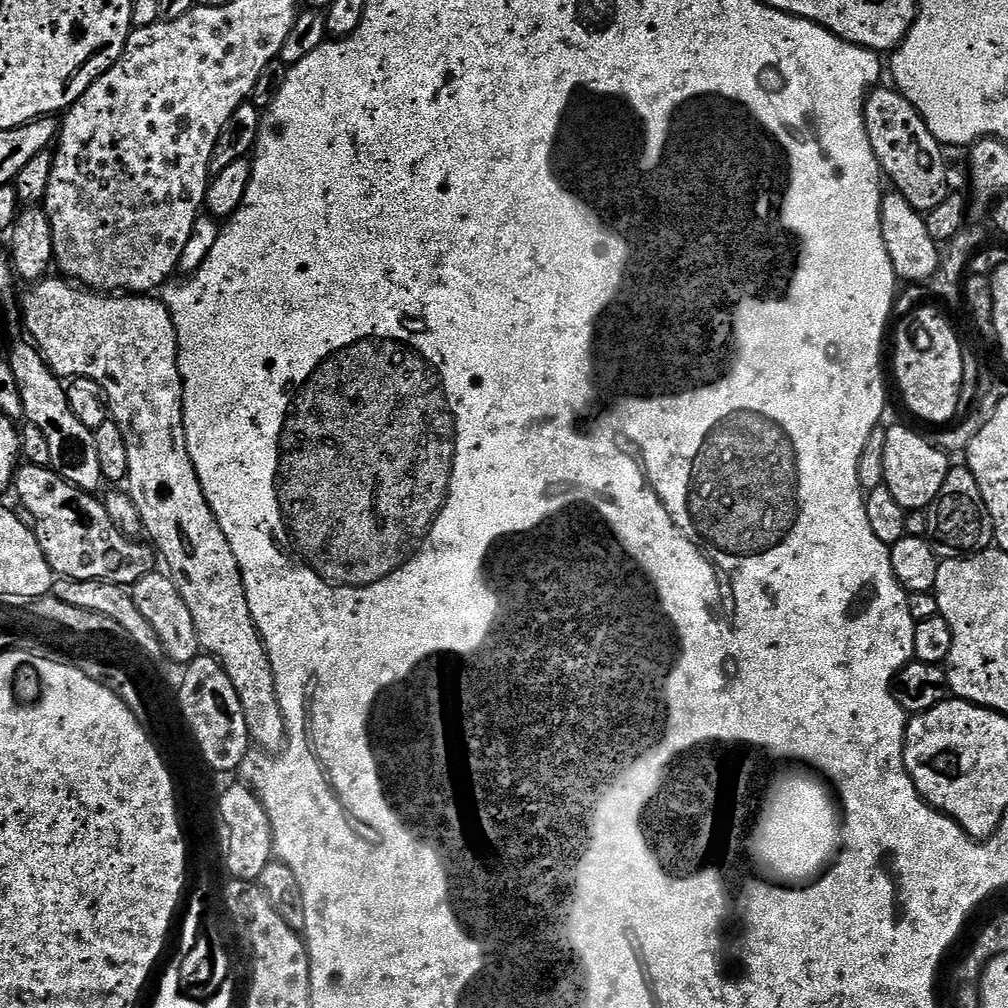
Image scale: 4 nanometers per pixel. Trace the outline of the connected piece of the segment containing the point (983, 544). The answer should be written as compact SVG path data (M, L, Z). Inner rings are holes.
M967 466L949 467L946 482L942 482L942 490L938 490L938 498L934 498L931 508L927 509L926 513L928 515L927 535L941 549L949 548L949 553L952 554L971 554L993 547L992 519L982 498L982 490L978 490L978 482Z

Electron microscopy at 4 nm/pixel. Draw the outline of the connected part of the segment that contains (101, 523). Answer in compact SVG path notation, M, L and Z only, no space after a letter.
M21 463L14 477L14 492L20 495L19 503L34 514L37 523L34 531L42 546L42 554L57 577L66 580L105 580L111 584L131 586L136 584L138 578L153 571L153 549L118 530L118 526L110 520L103 499L75 488L51 467Z

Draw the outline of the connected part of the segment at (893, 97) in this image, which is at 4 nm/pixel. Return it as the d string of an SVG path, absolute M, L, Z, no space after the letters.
M873 87L869 91L868 99L864 102L864 121L866 122L866 134L870 138L870 146L874 150L876 160L880 164L881 173L886 177L895 191L902 194L902 198L906 198L906 202L910 202L910 206L914 206L914 210L922 213L928 213L934 210L934 206L939 206L942 198L946 198L950 191L948 185L948 164L944 161L945 149L936 140L934 134L926 126L918 110L914 106L910 106L910 102L896 91L895 87L888 88Z

